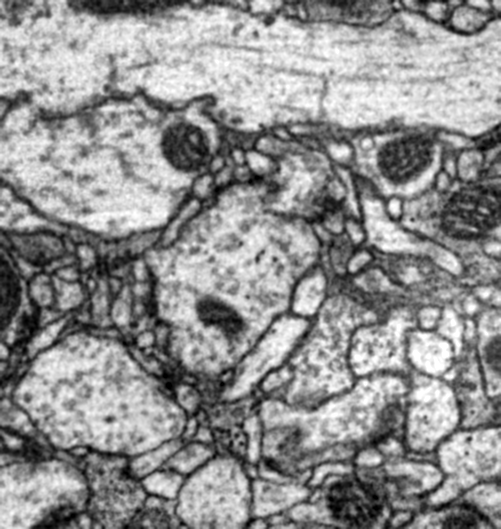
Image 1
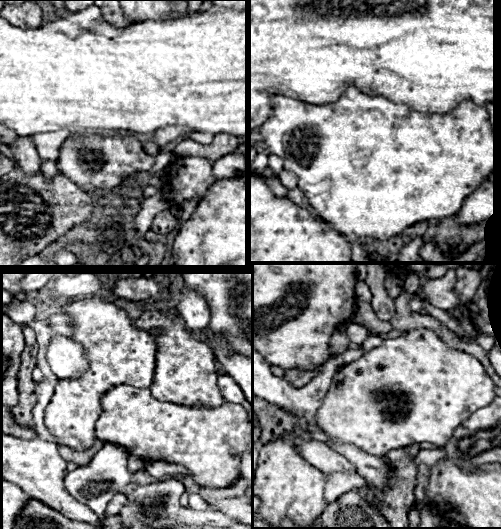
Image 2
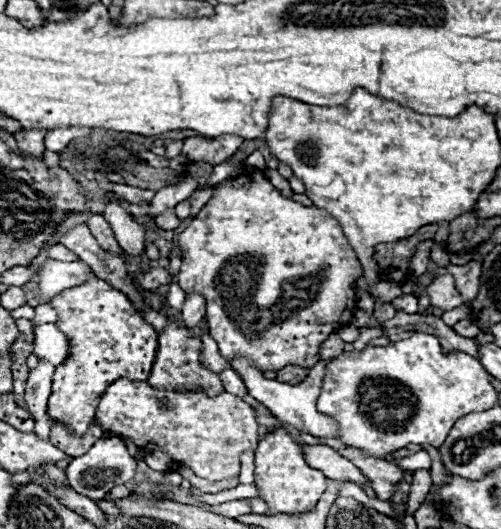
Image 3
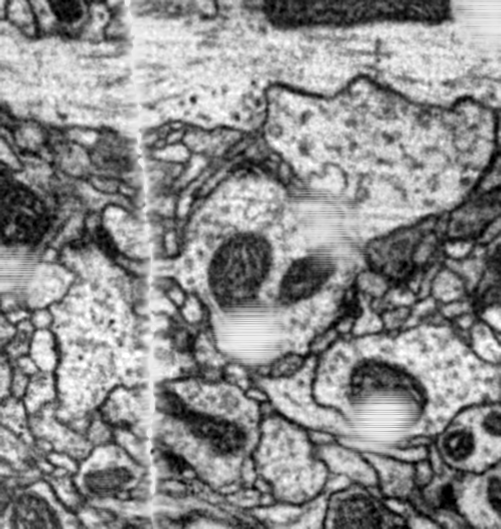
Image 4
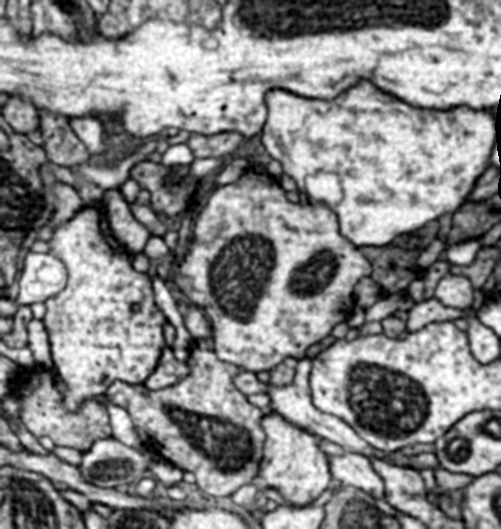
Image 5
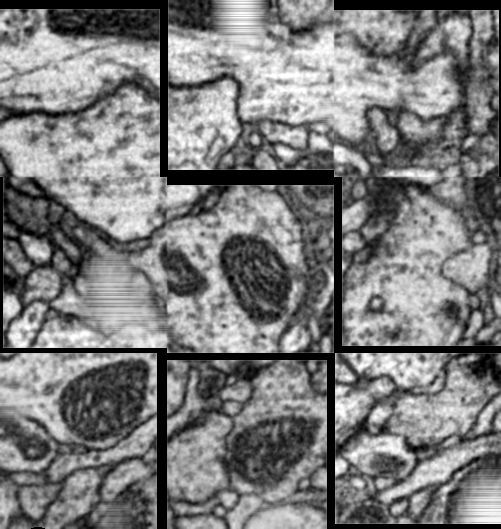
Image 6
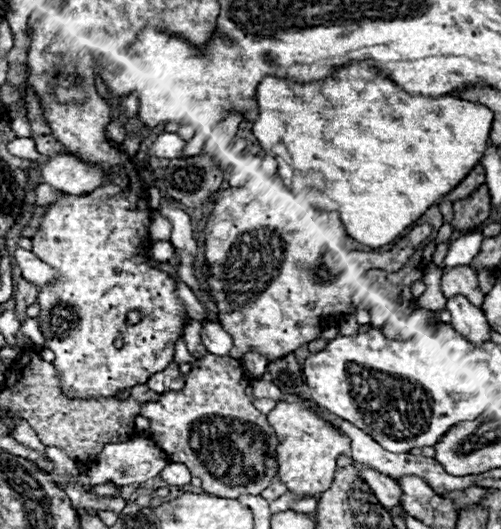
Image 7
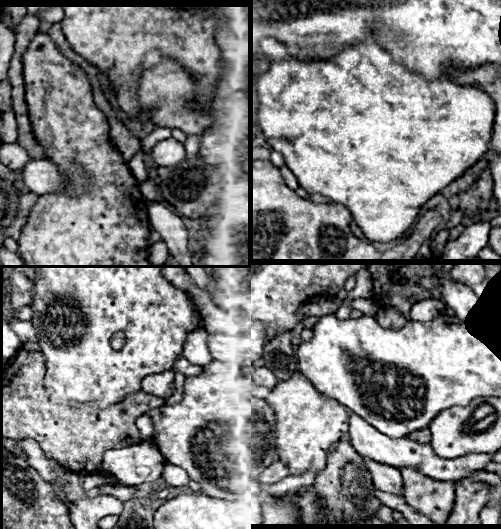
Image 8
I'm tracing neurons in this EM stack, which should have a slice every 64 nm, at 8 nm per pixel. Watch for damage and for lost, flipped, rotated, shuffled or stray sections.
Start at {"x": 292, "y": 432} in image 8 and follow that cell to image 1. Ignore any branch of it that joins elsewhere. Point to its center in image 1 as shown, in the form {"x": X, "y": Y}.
{"x": 215, "y": 503}

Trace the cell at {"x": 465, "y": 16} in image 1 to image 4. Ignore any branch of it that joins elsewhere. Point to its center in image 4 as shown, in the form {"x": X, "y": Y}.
{"x": 20, "y": 12}

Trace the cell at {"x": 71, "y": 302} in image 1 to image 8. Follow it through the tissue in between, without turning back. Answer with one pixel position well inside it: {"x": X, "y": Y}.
{"x": 471, "y": 272}

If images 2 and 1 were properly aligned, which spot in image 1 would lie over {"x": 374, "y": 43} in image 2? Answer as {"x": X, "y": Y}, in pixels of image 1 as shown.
{"x": 118, "y": 47}

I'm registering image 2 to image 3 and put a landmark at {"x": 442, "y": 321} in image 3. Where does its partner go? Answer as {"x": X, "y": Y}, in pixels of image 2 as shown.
{"x": 445, "y": 318}

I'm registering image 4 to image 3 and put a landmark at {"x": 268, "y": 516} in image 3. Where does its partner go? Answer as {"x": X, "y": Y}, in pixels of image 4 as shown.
{"x": 267, "y": 510}

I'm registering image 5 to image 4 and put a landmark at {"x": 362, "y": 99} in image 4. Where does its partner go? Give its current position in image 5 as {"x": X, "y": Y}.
{"x": 363, "y": 105}

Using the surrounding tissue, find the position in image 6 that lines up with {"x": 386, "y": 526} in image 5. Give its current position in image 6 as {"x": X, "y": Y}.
{"x": 104, "y": 526}

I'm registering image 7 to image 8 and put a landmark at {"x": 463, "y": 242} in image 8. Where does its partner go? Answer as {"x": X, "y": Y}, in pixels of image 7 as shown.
{"x": 457, "y": 250}

